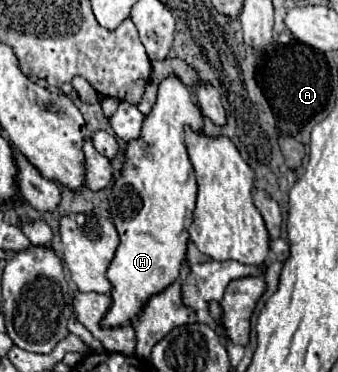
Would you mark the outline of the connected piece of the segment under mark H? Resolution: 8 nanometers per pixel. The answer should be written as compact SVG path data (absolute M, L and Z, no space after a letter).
M168 77L158 87L158 101L142 125L140 139L126 145L122 175L108 197L120 245L106 273L114 287L114 303L102 321L104 327L132 323L148 295L160 293L178 279L180 265L186 259L188 227L198 189L184 145L184 125L202 131L202 113L188 87L180 79Z

